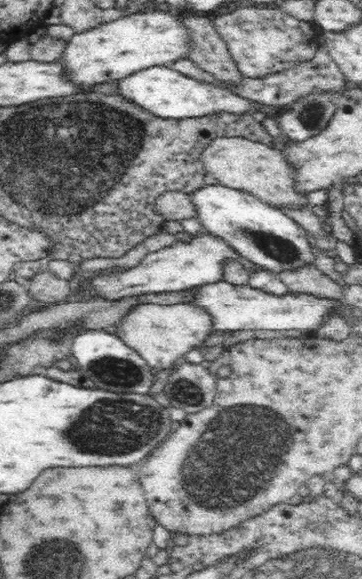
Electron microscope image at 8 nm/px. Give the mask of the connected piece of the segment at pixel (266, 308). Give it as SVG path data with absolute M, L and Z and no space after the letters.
M218 281L196 288L186 302L205 310L211 320L212 332L230 334L242 330L317 330L322 320L335 309L343 308L340 300L318 298L306 293L291 293L286 296L267 293L262 289L247 286L234 286Z

